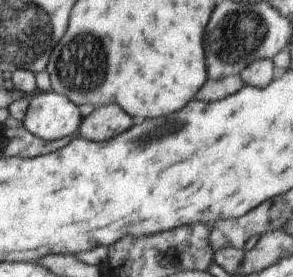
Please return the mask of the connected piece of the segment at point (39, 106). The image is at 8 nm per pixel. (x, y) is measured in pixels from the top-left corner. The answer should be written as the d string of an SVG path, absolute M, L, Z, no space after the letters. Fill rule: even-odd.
M41 92L29 102L24 128L45 141L79 133L82 122L79 107L57 92Z

